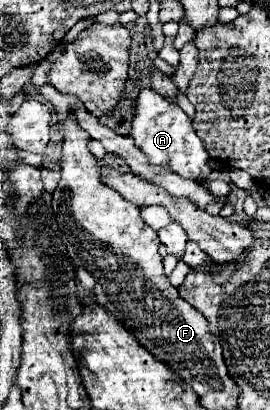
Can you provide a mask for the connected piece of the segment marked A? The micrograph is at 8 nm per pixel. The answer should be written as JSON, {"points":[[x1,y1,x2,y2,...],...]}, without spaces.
{"points":[[152,87,142,89,136,99,134,111,136,113,132,117,130,137,140,147,140,151,148,157,150,165,158,165,166,171,178,173,180,177,198,181,198,183,210,179,210,173,212,173,212,167,208,163,210,155,194,131,192,119,170,97,160,95]]}

